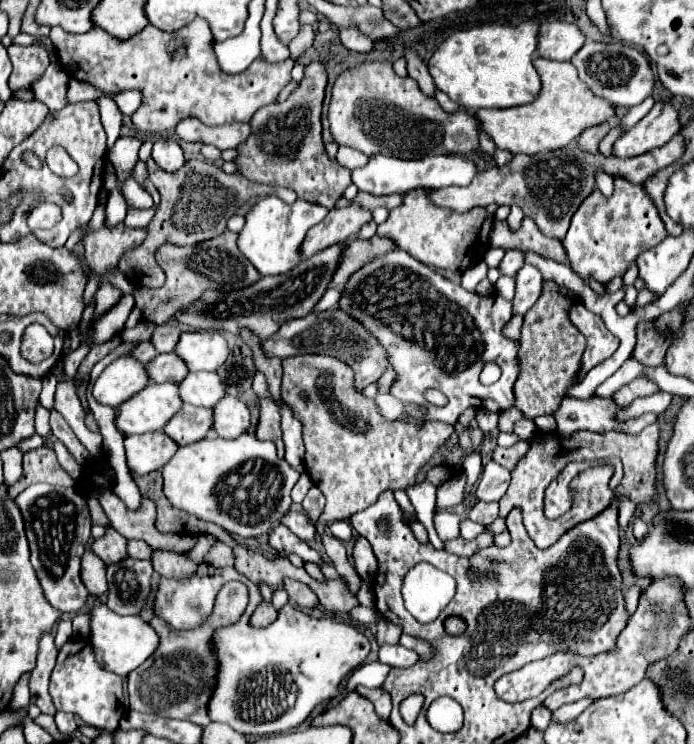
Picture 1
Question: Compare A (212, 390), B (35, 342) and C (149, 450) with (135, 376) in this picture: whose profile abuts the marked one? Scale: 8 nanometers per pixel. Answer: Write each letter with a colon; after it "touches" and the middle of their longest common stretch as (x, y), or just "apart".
A: apart
B: apart
C: apart

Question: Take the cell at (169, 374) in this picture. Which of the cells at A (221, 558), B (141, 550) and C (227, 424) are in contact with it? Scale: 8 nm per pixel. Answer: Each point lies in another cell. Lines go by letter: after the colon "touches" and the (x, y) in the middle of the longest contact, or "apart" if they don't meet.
A: apart
B: apart
C: apart

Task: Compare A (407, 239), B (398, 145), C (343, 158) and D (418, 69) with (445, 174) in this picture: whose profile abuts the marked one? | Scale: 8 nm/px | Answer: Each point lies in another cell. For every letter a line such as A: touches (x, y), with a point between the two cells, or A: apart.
A: touches (413, 190)
B: touches (418, 158)
C: touches (362, 165)
D: apart

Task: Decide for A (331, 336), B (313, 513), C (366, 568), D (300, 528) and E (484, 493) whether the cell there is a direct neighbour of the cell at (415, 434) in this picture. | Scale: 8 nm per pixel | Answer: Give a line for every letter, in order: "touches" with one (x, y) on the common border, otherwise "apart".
A: touches (333, 357)
B: touches (324, 498)
C: touches (357, 572)
D: touches (316, 529)
E: apart

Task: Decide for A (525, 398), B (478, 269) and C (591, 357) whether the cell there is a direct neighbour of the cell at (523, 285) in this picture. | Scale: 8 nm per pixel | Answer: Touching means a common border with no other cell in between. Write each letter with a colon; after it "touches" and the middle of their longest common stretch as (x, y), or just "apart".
A: touches (537, 298)
B: apart
C: apart

